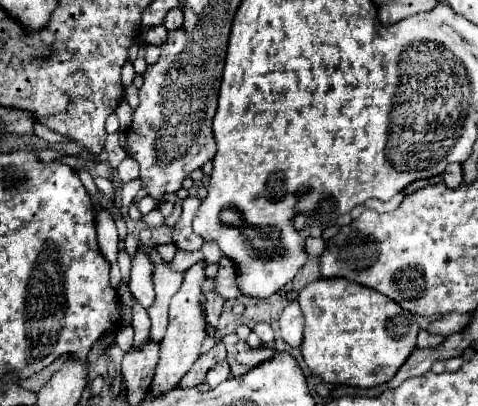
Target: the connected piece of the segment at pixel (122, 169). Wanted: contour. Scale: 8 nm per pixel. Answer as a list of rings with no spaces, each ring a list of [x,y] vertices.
[[[126,157],[118,167],[116,167],[116,175],[120,179],[120,183],[128,183],[132,179],[138,177],[138,163],[130,157]]]

